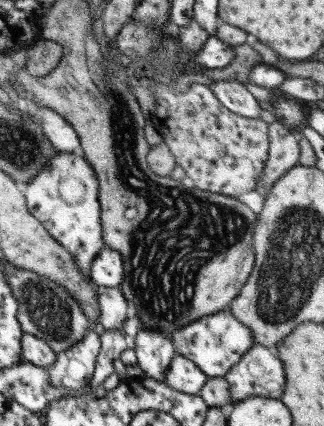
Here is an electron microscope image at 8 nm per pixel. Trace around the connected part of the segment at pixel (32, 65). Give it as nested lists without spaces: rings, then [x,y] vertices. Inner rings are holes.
[[[51,39],[39,41],[25,52],[25,67],[32,77],[47,75],[58,63],[61,48]]]

